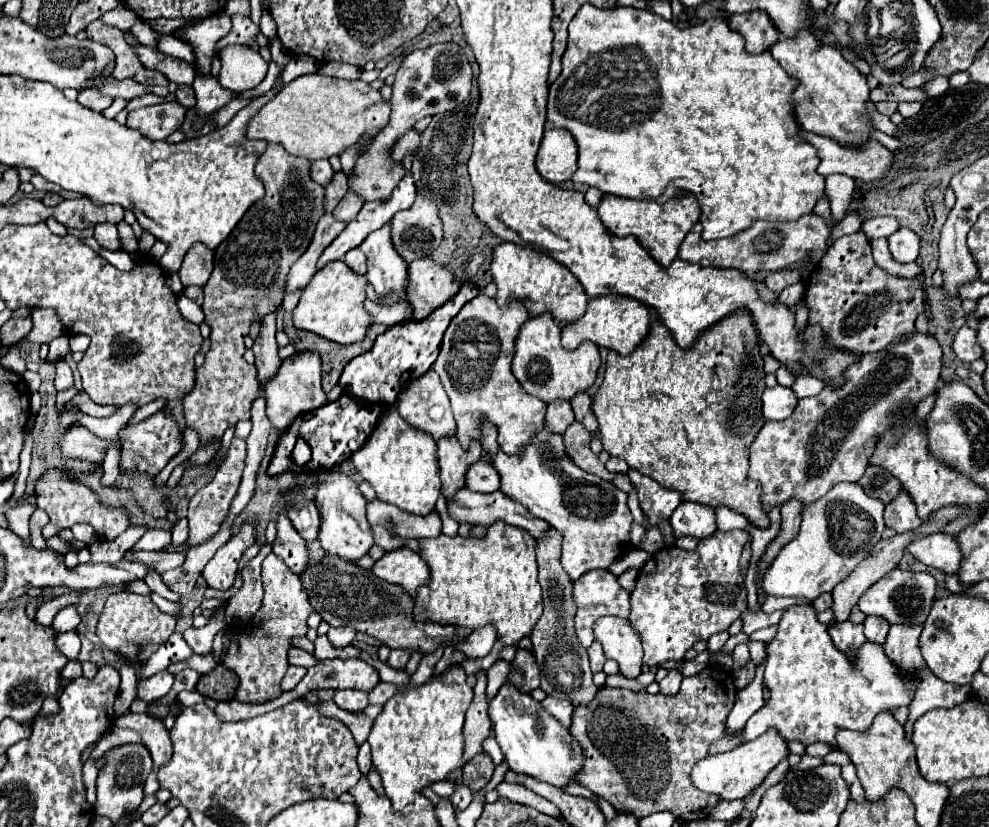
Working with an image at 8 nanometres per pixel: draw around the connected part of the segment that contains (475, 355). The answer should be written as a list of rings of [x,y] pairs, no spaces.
[[[480,294],[466,302],[444,332],[440,354],[432,368],[438,372],[440,382],[452,402],[458,424],[458,440],[464,448],[468,446],[470,438],[478,440],[478,420],[482,416],[498,426],[498,444],[506,454],[518,454],[544,422],[546,404],[532,394],[526,394],[510,370],[514,338],[528,316],[530,314],[526,314],[526,306],[522,306],[522,302],[498,306],[494,298]]]

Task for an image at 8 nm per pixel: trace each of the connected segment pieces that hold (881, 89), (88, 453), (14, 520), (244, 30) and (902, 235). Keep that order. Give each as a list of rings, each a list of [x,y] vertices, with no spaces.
[[[900,84],[896,86],[878,86],[870,92],[870,100],[872,102],[880,102],[880,100],[892,100],[892,102],[902,102],[902,100],[918,100],[918,102],[926,102],[928,96],[922,90],[908,90]]]
[[[80,424],[66,430],[66,434],[60,438],[60,446],[64,456],[78,456],[90,462],[102,462],[106,452],[106,442]]]
[[[18,504],[16,508],[10,508],[10,510],[6,512],[10,530],[14,530],[18,536],[22,536],[22,538],[28,540],[28,542],[30,542],[28,520],[30,520],[30,514],[32,514],[34,510],[36,510],[36,506],[32,506],[32,504]]]
[[[234,16],[232,18],[232,30],[230,30],[230,34],[228,36],[224,36],[222,40],[218,40],[218,44],[216,44],[216,50],[222,50],[224,46],[228,46],[228,44],[252,44],[252,42],[256,42],[256,36],[260,34],[260,28],[258,28],[258,24],[254,24],[250,17],[246,16]]]
[[[910,228],[896,230],[892,236],[888,236],[888,242],[890,242],[890,252],[894,260],[898,260],[900,264],[916,262],[918,250],[920,250],[920,238]]]

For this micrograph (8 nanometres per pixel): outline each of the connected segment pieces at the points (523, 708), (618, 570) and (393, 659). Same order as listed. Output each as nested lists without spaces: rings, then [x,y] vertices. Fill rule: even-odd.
[[[506,682],[498,690],[498,694],[490,700],[488,716],[496,740],[510,764],[510,770],[534,776],[558,788],[562,788],[580,770],[584,760],[582,750],[576,744],[576,740],[570,736],[570,732],[562,728],[562,724],[556,718],[544,712],[540,708],[540,702],[536,702],[530,694],[522,694],[520,690],[514,690],[510,682]]]
[[[634,548],[626,554],[622,554],[618,560],[614,560],[614,564],[608,568],[610,572],[614,572],[616,576],[620,576],[622,572],[626,572],[628,568],[636,568],[640,570],[648,560],[648,552],[646,550],[640,550],[640,548]]]
[[[392,650],[390,652],[390,658],[388,658],[388,666],[394,666],[394,668],[404,668],[406,662],[410,658],[410,652],[408,650]]]

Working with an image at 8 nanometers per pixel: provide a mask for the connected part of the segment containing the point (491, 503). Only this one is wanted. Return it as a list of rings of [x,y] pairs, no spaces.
[[[466,486],[446,502],[448,514],[456,522],[468,522],[468,524],[482,524],[490,526],[496,520],[504,520],[512,526],[520,526],[528,530],[534,538],[548,534],[550,524],[546,520],[534,518],[522,504],[514,502],[506,494],[492,492],[492,494],[480,494],[472,492]]]

